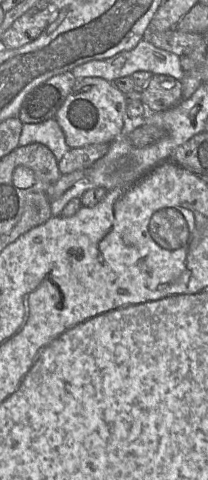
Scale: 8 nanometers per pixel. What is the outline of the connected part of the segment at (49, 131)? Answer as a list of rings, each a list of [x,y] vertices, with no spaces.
[[[55,118],[37,124],[23,124],[19,145],[26,146],[32,143],[41,143],[47,146],[58,162],[70,150],[65,134]]]

